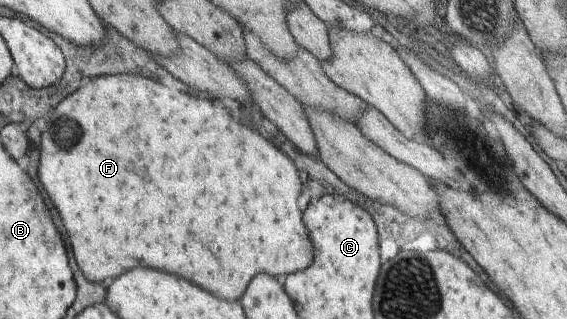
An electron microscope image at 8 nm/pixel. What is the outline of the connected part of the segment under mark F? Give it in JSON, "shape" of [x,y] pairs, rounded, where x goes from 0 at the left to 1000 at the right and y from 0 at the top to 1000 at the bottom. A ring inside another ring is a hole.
{"shape":[[[235,229],[157,248],[118,310],[108,313],[108,323],[101,326],[101,342],[88,354],[88,367],[74,398],[71,492],[67,542],[72,555],[72,580],[90,618],[93,643],[101,649],[104,680],[111,687],[108,699],[122,737],[122,762],[129,787],[136,781],[136,824],[150,856],[146,868],[160,887],[178,890],[182,881],[199,878],[217,850],[235,837],[270,837],[333,868],[333,881],[347,881],[347,893],[369,906],[369,918],[383,918],[383,931],[397,931],[411,944],[432,918],[439,881],[444,881],[451,862],[474,862],[474,868],[513,862],[541,843],[550,828],[552,759],[538,712],[536,687],[531,687],[536,668],[531,668],[531,655],[524,649],[524,624],[531,611],[531,561],[524,520],[492,461],[485,461],[478,442],[471,442],[443,398],[422,386],[422,376],[404,354],[404,342],[370,307],[340,310],[330,292],[319,292],[270,248],[257,248]],[[136,611],[139,611],[143,687],[136,680]]]}

